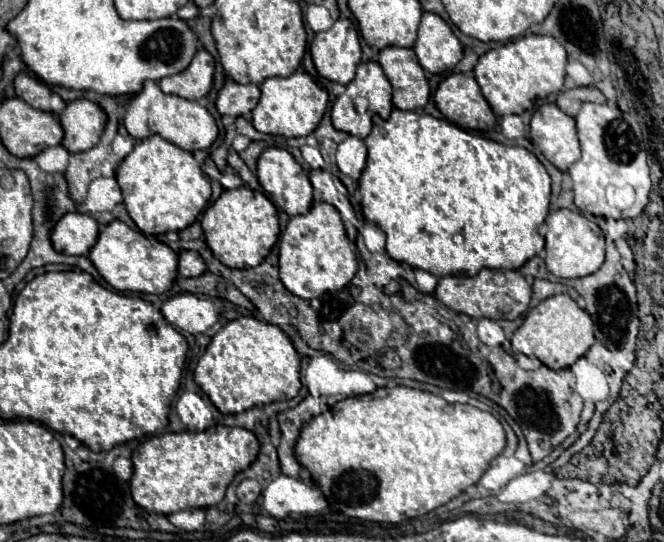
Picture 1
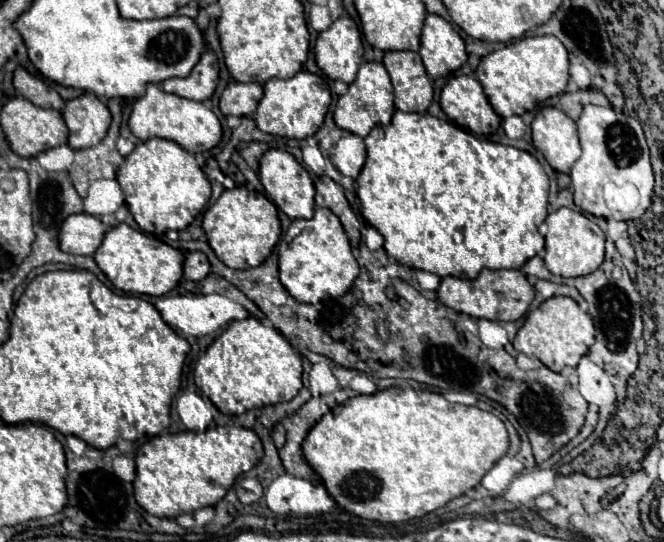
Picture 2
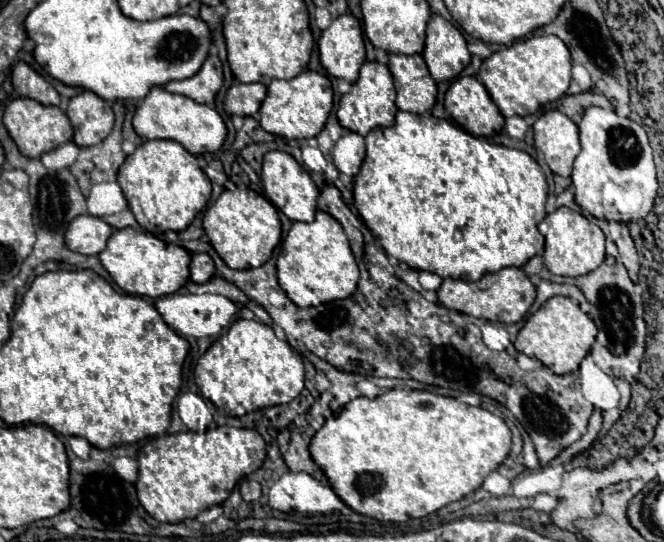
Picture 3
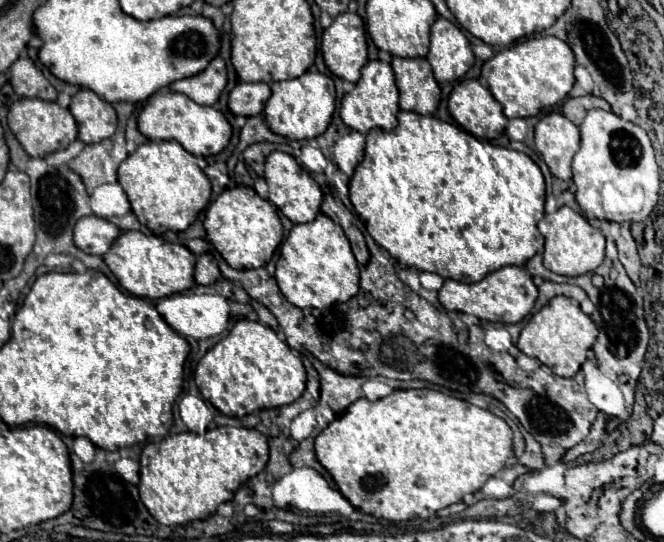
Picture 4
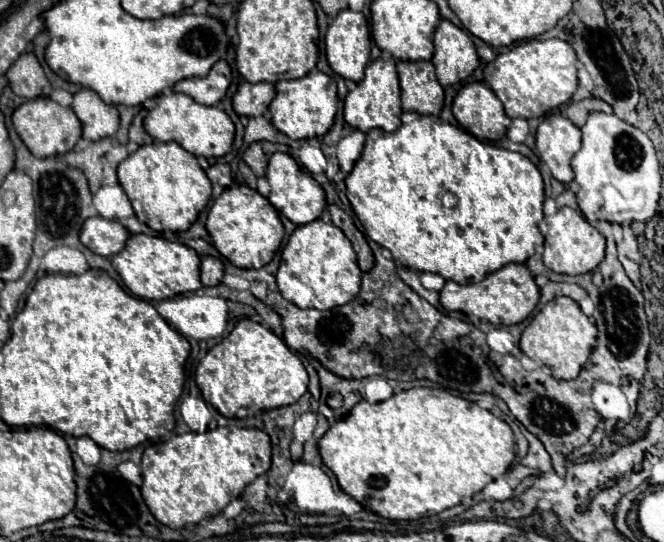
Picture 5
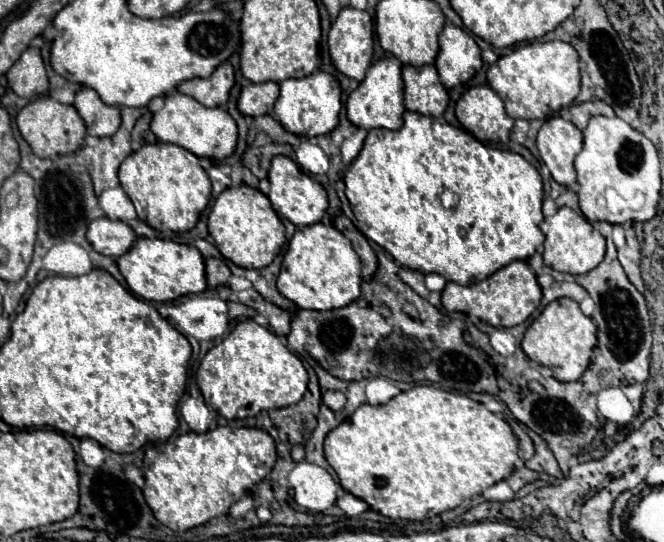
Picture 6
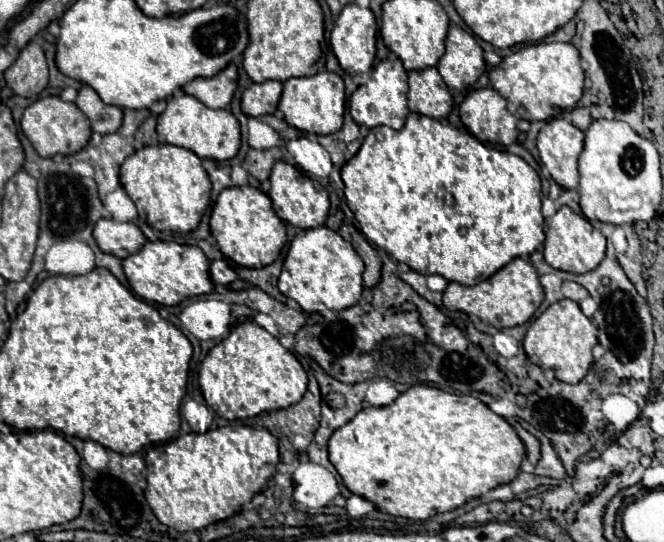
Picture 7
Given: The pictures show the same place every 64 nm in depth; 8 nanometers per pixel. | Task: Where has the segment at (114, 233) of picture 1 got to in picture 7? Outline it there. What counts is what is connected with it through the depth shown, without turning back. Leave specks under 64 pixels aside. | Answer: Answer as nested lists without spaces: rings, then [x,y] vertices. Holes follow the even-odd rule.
[[[146,242],[136,254],[122,260],[124,274],[130,288],[146,302],[156,302],[162,306],[176,306],[188,296],[200,296],[214,290],[208,276],[208,258],[196,246],[184,246],[176,242]]]

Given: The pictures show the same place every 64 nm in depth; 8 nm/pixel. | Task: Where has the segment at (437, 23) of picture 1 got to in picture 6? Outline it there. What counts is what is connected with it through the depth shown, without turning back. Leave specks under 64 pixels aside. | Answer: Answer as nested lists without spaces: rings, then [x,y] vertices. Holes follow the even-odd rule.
[[[452,22],[444,24],[438,42],[440,50],[434,66],[438,70],[440,82],[446,88],[468,82],[482,68],[480,48],[476,46],[474,38]]]

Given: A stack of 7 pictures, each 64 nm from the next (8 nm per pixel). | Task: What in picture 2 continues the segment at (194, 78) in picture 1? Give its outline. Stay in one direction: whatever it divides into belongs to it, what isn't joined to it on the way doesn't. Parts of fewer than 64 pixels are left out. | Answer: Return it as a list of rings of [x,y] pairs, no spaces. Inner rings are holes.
[[[204,52],[192,72],[184,78],[168,78],[160,86],[168,94],[178,94],[190,100],[206,100],[218,84],[218,60],[212,52]]]

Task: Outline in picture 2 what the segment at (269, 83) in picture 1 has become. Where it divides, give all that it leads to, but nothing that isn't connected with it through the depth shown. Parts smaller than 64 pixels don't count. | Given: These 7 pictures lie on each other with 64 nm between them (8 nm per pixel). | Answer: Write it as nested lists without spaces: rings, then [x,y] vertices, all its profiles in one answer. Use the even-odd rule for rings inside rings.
[[[302,70],[288,80],[272,78],[264,84],[264,96],[254,114],[254,122],[266,134],[302,140],[312,136],[320,128],[330,102],[332,98],[330,98],[330,88],[326,80],[322,80],[316,74],[310,74],[308,70]]]

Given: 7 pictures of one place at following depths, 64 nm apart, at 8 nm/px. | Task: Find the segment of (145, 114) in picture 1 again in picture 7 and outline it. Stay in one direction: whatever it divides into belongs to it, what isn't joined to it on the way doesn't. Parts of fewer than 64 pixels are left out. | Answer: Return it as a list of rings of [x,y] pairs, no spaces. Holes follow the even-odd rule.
[[[174,94],[168,98],[166,110],[158,116],[156,132],[164,138],[166,144],[182,146],[192,150],[200,158],[212,158],[220,162],[234,158],[240,148],[240,124],[232,116],[232,112],[212,110],[188,94]]]

